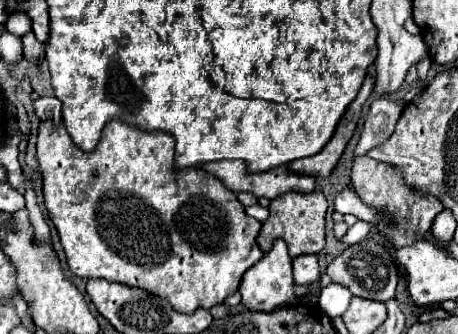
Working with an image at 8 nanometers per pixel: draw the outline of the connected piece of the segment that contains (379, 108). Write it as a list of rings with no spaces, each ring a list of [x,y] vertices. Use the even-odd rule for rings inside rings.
[[[382,96],[374,98],[370,104],[368,118],[364,122],[362,138],[354,154],[366,154],[372,146],[376,148],[380,142],[384,142],[394,132],[394,126],[402,114],[402,108],[404,104],[400,100],[382,98]]]

